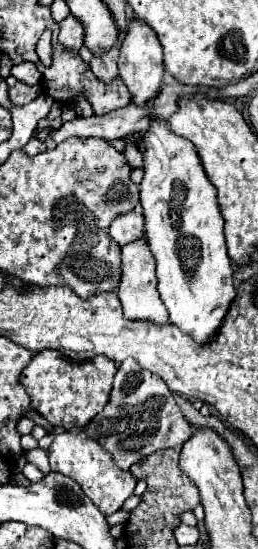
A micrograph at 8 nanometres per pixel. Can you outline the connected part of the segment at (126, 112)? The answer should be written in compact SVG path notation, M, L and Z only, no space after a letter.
M129 104L103 116L93 114L89 118L75 118L63 122L61 128L51 128L49 138L55 140L55 144L61 144L71 136L117 140L127 134L145 132L147 128L149 128L149 120L145 108L137 108L135 104Z

